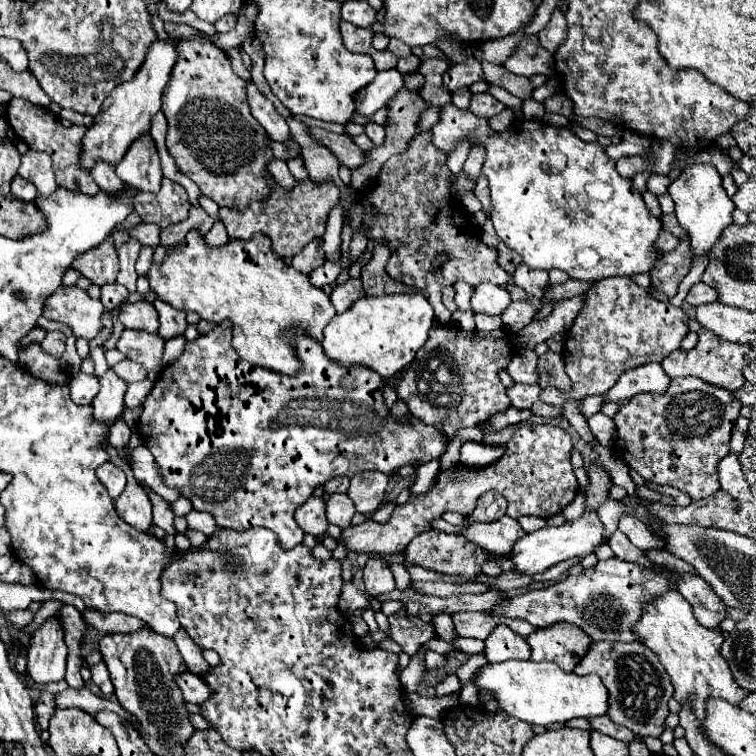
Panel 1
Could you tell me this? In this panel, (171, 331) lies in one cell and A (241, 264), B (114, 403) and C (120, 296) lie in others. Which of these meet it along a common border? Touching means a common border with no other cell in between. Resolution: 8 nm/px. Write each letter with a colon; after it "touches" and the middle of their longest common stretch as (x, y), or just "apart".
A: touches (171, 305)
B: apart
C: apart

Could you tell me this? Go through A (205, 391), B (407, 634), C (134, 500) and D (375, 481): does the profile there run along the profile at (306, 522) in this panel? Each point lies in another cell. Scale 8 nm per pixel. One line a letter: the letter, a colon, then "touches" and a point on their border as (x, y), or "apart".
A: touches (294, 513)
B: apart
C: apart
D: apart

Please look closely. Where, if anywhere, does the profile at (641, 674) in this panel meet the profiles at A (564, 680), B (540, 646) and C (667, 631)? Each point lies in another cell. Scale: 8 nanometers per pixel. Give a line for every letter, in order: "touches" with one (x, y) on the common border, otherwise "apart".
A: touches (601, 681)
B: touches (582, 657)
C: touches (660, 662)

